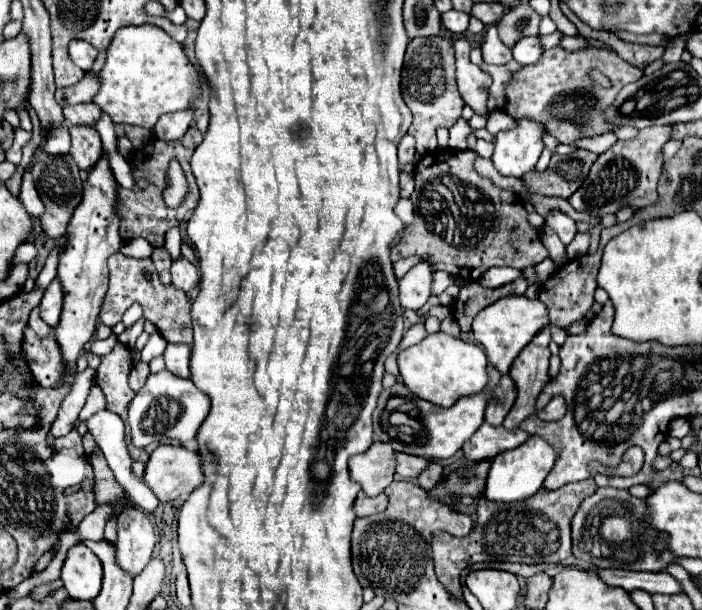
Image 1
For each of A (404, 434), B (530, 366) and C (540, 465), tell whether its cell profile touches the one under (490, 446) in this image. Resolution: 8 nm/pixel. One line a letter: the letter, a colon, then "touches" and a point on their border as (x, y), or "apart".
A: touches (471, 436)
B: touches (509, 429)
C: touches (510, 449)

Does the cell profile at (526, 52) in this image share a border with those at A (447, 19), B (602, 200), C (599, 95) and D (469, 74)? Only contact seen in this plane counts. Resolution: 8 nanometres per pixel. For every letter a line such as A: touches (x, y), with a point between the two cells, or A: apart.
A: apart
B: apart
C: touches (535, 62)
D: apart

